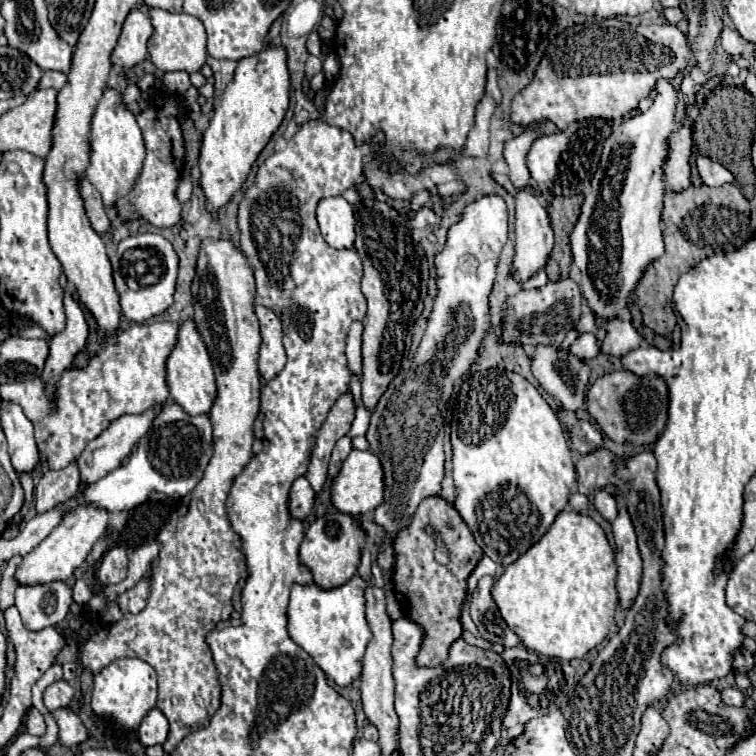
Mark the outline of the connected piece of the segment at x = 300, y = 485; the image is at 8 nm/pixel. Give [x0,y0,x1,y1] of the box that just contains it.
[289,476,313,520]

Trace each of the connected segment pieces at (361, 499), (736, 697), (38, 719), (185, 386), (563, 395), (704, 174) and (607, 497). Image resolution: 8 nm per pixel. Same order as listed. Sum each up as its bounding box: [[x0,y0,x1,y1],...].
[[331,450,385,514],[721,688,745,708],[25,708,45,736],[165,318,217,416],[531,348,589,410],[695,156,735,186],[593,490,617,520]]

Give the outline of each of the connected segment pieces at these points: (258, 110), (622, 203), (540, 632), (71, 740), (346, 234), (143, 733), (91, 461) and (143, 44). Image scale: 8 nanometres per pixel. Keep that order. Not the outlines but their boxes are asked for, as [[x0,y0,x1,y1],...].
[[199,46,289,214],[571,80,681,316],[491,510,619,660],[51,708,87,746],[317,198,355,248],[139,708,169,748],[77,406,159,486],[111,8,153,70]]

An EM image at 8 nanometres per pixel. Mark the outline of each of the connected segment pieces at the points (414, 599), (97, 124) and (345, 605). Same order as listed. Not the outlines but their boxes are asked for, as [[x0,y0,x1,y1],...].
[[391,496,483,668],[87,88,145,208],[287,574,371,686]]

